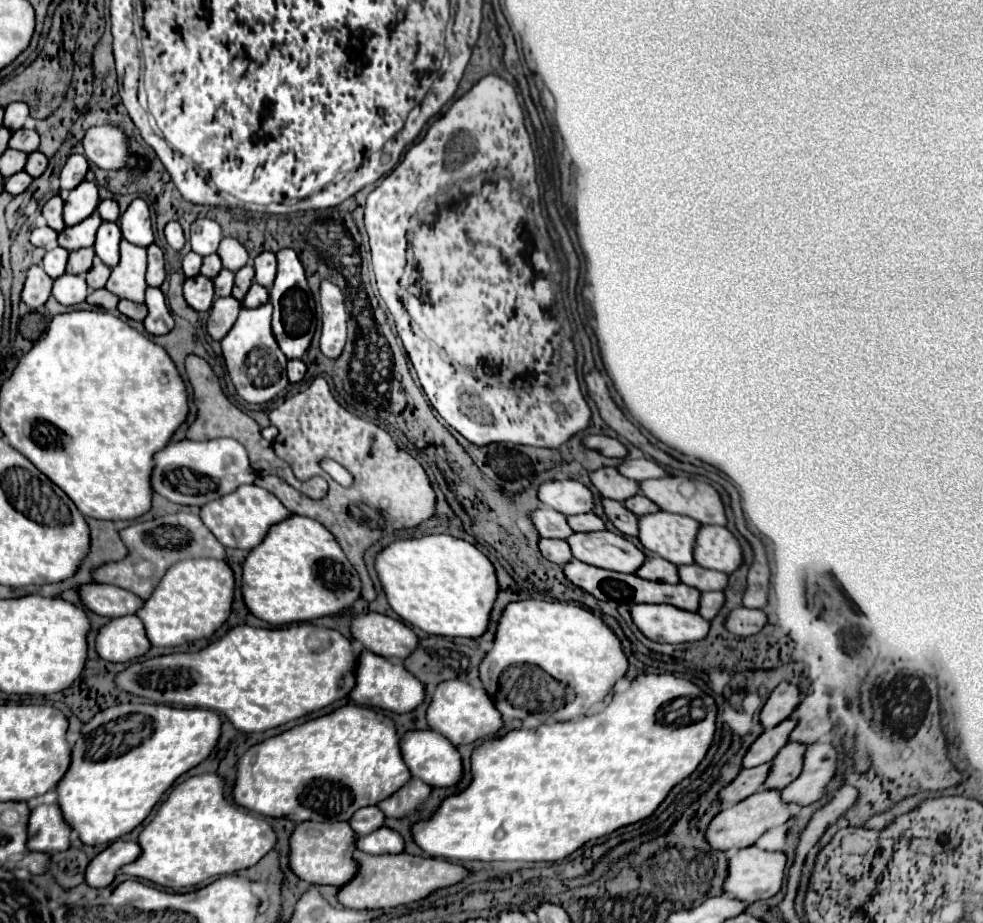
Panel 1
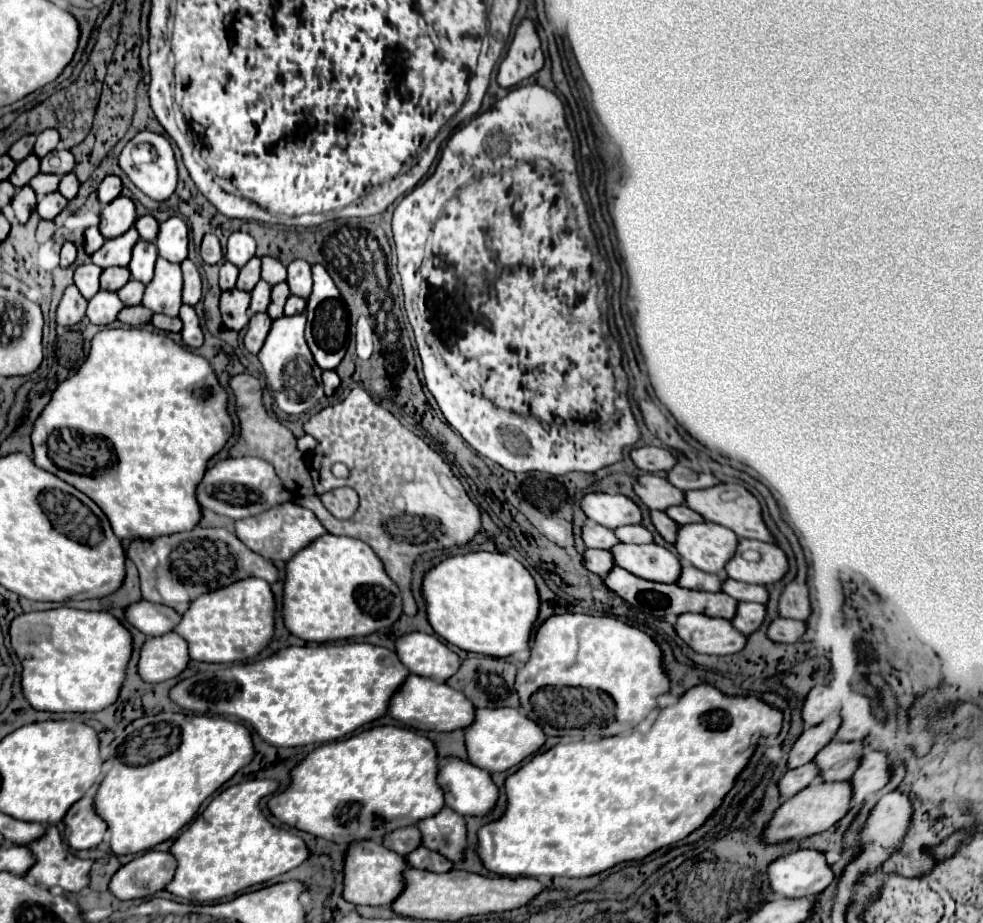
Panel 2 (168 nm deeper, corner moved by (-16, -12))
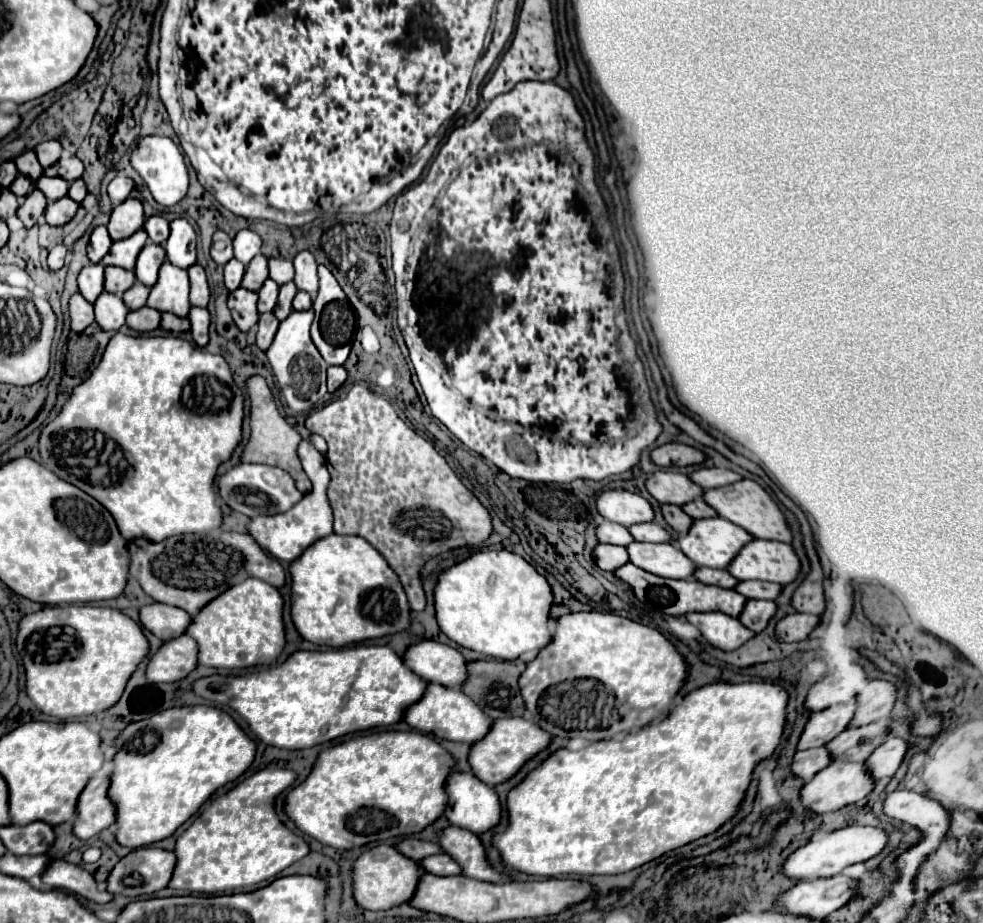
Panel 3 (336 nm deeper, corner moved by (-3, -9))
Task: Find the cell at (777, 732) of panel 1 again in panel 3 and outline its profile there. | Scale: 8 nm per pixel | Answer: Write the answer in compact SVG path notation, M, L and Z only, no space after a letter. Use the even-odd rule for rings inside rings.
M839 704L827 710L815 712L805 726L805 732L797 748L803 750L803 748L825 746L835 736L839 736L843 730L847 730L847 726L851 724L855 716L855 710L857 710L857 704Z

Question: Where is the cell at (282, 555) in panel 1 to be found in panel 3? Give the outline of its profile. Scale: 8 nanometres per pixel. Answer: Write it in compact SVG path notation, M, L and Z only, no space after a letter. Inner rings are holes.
M331 534L321 538L291 564L289 572L293 578L291 616L299 634L309 642L341 648L411 626L411 608L399 576L361 536Z

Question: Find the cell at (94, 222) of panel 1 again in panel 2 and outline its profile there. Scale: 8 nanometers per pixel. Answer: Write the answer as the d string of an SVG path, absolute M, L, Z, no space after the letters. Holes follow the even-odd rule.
M128 229L124 235L118 235L116 239L106 239L104 245L90 255L90 261L102 269L112 265L126 267L132 243L136 243L136 239L138 239L136 229Z

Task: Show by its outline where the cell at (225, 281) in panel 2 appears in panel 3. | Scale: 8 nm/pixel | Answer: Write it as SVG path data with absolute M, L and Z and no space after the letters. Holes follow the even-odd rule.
M231 260L225 264L225 286L233 292L241 286L241 280L245 276L245 264L239 260Z

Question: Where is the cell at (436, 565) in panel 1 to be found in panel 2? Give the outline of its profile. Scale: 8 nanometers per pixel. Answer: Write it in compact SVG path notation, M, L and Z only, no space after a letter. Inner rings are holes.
M466 553L454 555L430 567L422 579L422 597L426 603L426 617L432 629L450 645L464 651L482 653L490 657L508 657L516 651L528 649L528 639L532 625L538 617L538 591L532 575L510 555L502 553Z

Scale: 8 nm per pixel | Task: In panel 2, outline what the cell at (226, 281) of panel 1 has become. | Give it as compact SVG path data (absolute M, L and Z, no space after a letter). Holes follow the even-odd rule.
M258 281L256 287L250 291L250 295L252 295L252 301L250 301L250 307L248 307L250 313L254 315L254 313L266 311L266 307L270 303L270 285L266 285L264 281Z

